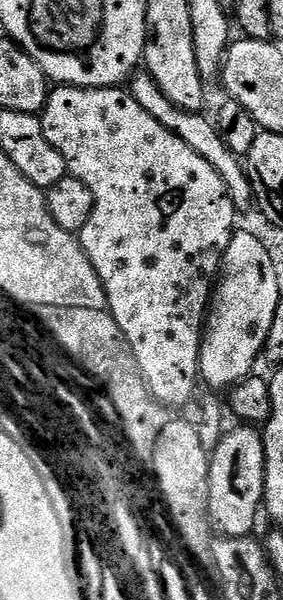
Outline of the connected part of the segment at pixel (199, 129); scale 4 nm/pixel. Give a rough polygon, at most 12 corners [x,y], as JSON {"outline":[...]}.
{"outline":[[147,71],[130,92],[218,171],[237,211],[253,208],[245,162],[211,116],[170,103]]}

